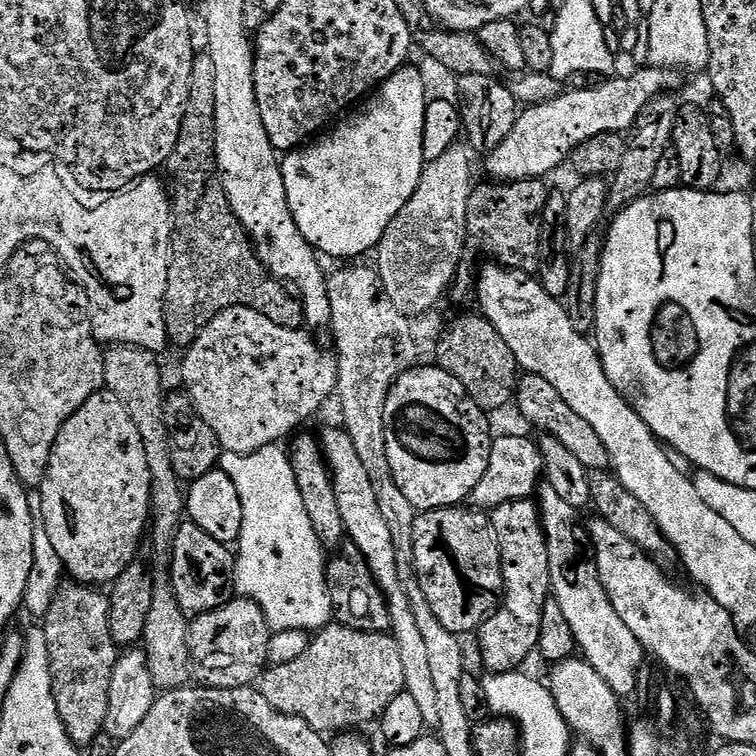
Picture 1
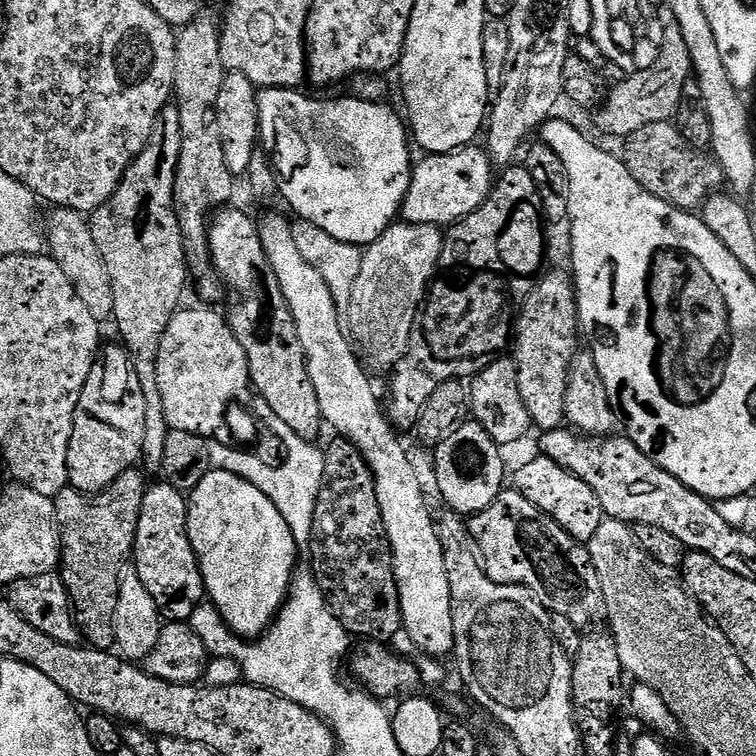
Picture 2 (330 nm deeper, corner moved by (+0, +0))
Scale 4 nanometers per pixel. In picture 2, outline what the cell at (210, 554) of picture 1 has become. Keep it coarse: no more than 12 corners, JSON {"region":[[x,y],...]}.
{"region":[[188,496],[142,498],[134,575],[165,621],[206,600],[190,546]]}

